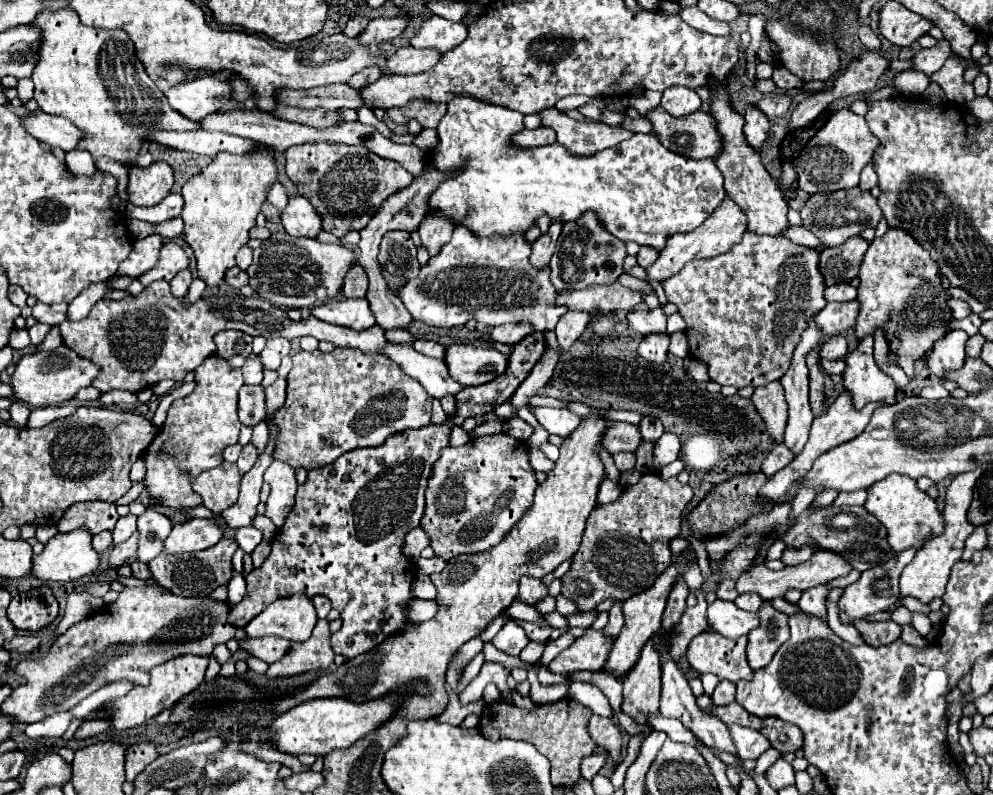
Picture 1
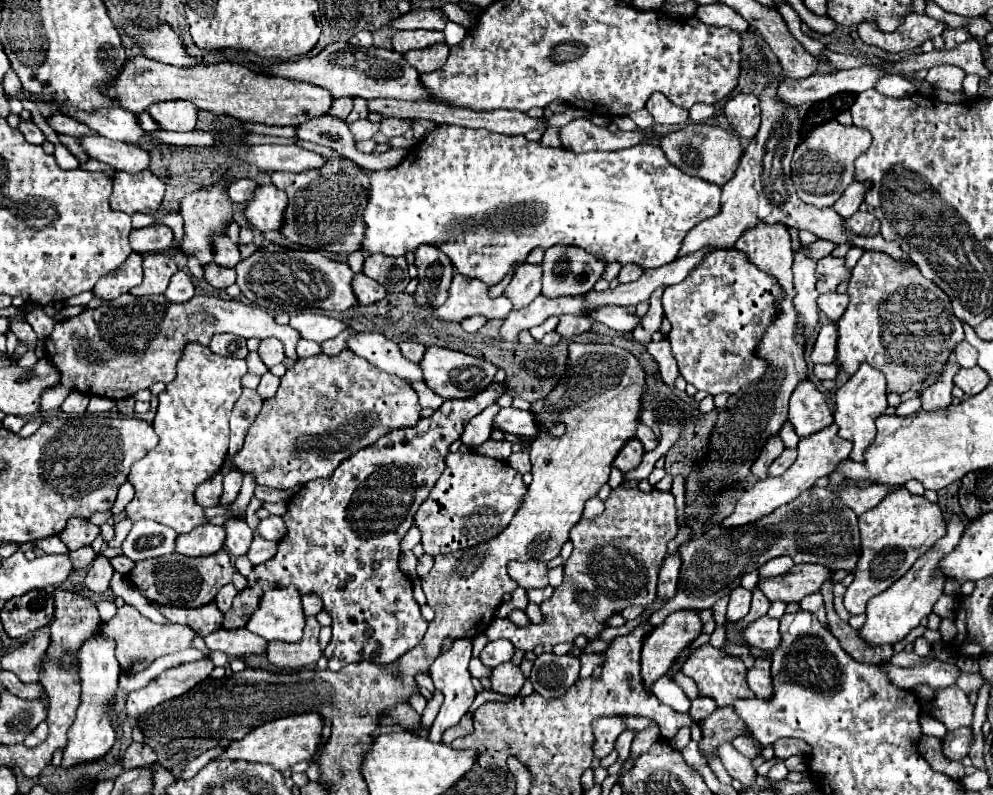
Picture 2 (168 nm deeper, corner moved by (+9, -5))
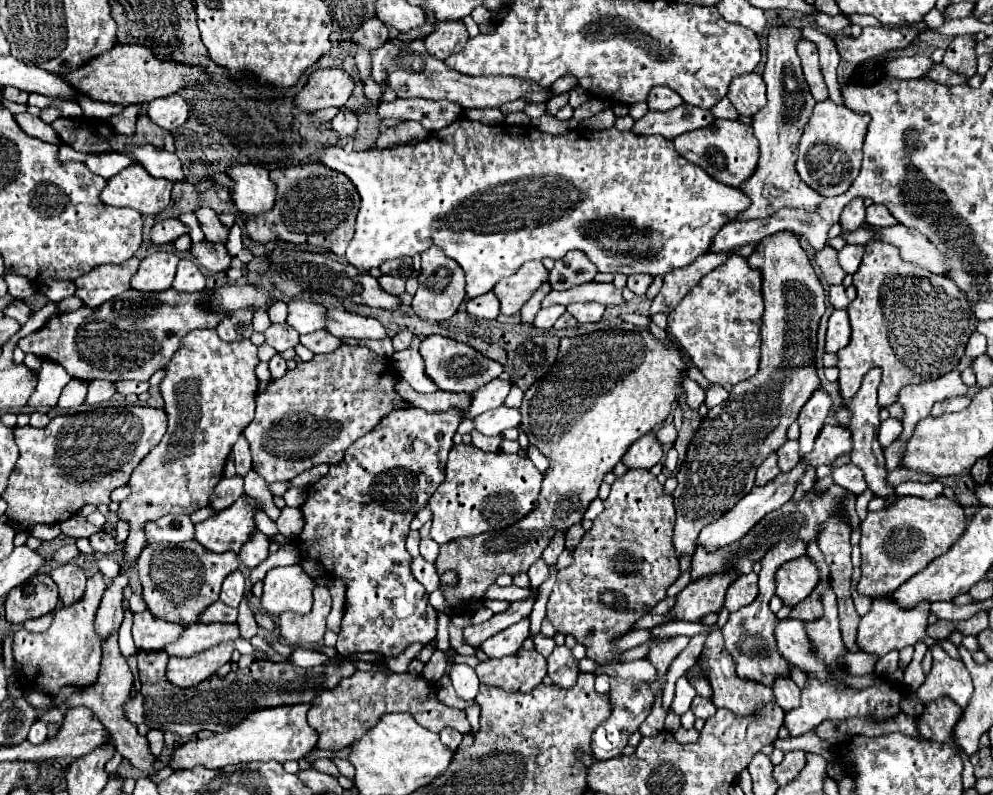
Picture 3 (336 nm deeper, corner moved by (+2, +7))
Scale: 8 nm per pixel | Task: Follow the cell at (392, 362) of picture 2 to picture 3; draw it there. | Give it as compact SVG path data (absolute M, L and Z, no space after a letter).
M328 310L326 330L338 338L356 338L356 340L384 340L386 328L368 316L358 316L346 310Z

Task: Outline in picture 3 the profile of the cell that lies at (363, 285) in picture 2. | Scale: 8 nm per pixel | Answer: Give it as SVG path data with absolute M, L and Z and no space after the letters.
M380 276L378 278L378 284L380 284L380 288L384 290L384 292L388 292L388 294L392 294L392 296L398 296L398 294L402 294L404 292L404 280L402 278L398 278L398 276Z

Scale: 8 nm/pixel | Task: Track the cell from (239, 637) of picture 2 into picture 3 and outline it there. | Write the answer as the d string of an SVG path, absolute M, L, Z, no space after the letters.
M192 624L186 626L180 640L168 644L164 650L170 656L192 656L226 640L240 638L238 624Z

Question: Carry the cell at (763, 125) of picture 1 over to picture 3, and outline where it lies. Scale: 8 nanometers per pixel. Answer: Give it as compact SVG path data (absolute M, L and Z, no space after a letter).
M758 74L738 76L730 82L728 100L734 104L742 118L752 118L766 106L766 84Z

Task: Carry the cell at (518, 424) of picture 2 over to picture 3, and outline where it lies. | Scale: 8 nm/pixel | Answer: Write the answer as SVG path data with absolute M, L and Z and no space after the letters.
M504 404L498 408L492 408L480 416L476 416L476 430L486 434L486 436L494 436L500 434L508 428L514 428L520 424L520 408L506 408Z

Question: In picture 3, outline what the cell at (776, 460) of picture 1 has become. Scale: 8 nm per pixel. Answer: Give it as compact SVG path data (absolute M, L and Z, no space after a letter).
M788 440L782 448L778 448L778 466L782 472L794 468L800 460L800 454L798 454L798 440Z

